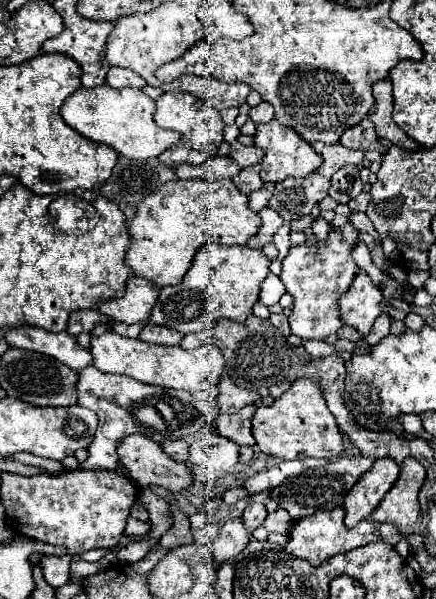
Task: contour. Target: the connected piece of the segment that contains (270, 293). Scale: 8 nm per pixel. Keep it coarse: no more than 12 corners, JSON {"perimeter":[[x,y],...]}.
{"perimeter":[[276,275],[260,285],[260,303],[270,307],[284,295],[284,285]]}

